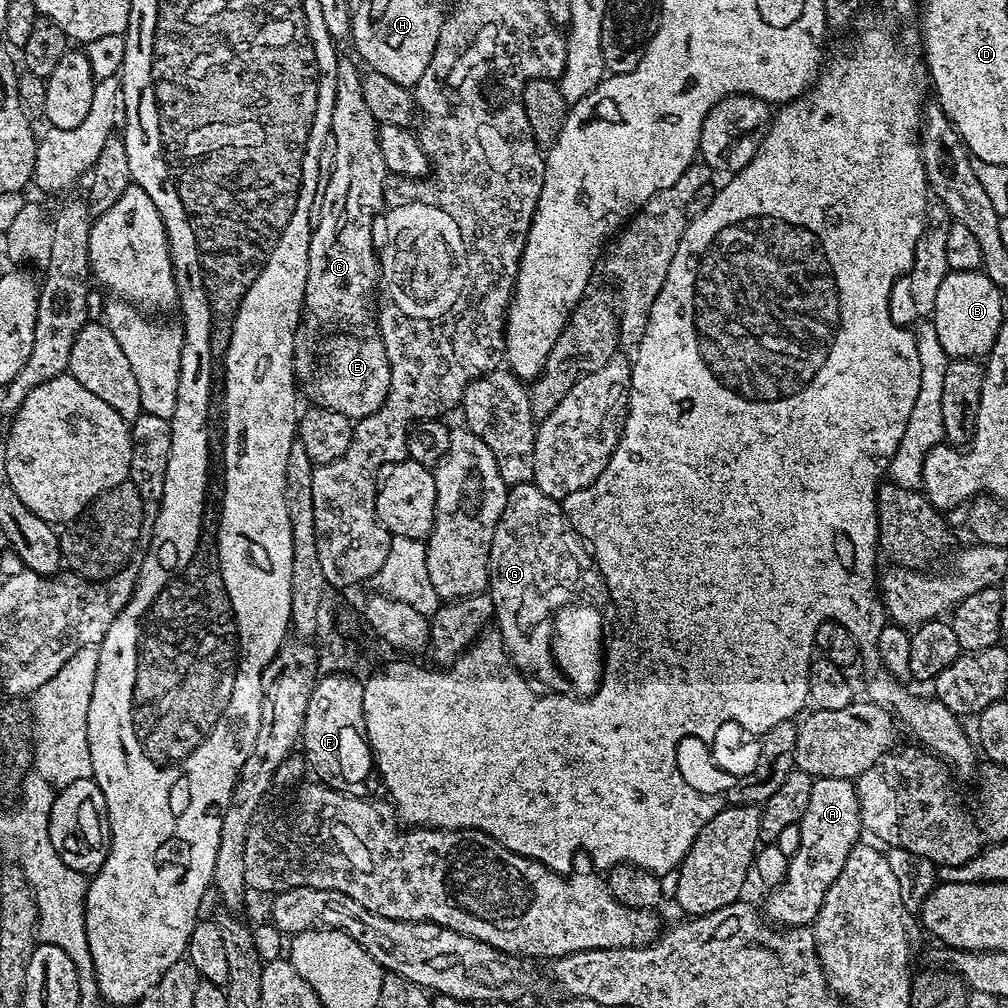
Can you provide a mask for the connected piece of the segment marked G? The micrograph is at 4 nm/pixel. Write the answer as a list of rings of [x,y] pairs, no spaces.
[[[534,482],[514,484],[509,487],[508,501],[502,510],[502,518],[494,530],[488,555],[487,591],[494,602],[496,611],[494,620],[497,625],[500,623],[498,631],[512,663],[547,687],[560,691],[565,690],[565,687],[552,653],[554,635],[552,620],[554,624],[558,610],[565,607],[575,597],[572,595],[579,590],[580,568],[584,572],[593,571],[594,561],[589,552],[587,543],[581,540],[579,534],[568,523],[568,515],[564,513],[561,501],[542,494],[542,490],[538,490]]]

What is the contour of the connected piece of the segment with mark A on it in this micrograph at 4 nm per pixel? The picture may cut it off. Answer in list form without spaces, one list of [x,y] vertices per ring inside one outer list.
[[[816,778],[810,790],[810,806],[799,822],[801,841],[798,850],[788,857],[784,881],[771,889],[766,916],[776,926],[808,926],[815,921],[826,898],[826,890],[842,874],[850,850],[861,839],[860,807],[853,781],[842,778]]]

